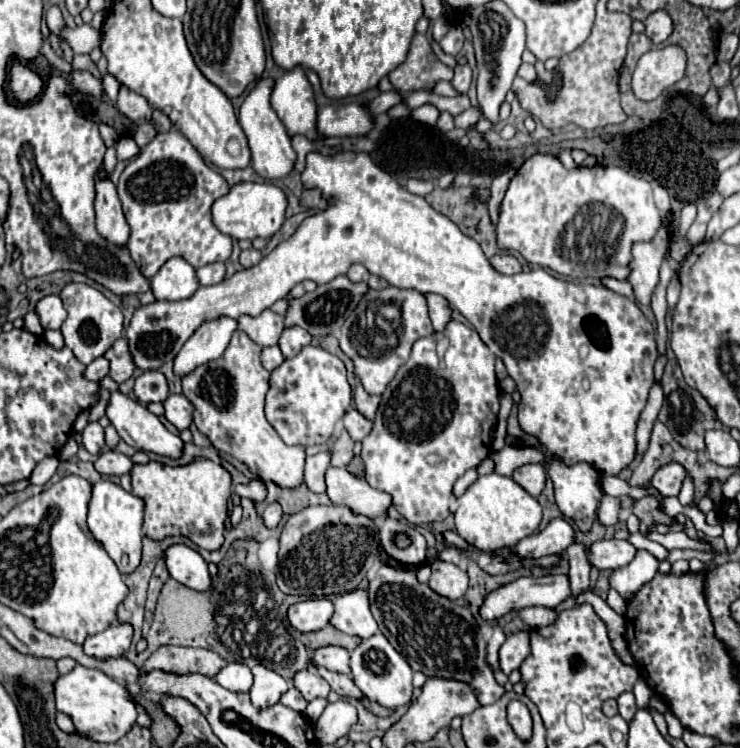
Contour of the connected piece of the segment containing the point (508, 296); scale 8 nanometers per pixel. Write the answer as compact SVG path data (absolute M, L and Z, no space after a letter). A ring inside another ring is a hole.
M310 152L306 156L306 170L302 172L306 188L320 188L324 198L334 198L328 210L306 218L296 234L278 244L260 264L236 272L232 278L216 286L200 286L192 298L178 302L152 302L138 306L130 326L124 334L134 360L140 370L160 370L162 364L174 360L182 344L204 322L218 316L238 318L242 314L258 316L276 300L284 298L290 288L302 280L326 284L340 274L346 274L350 264L364 264L370 274L388 280L396 288L414 288L422 294L434 292L444 296L480 334L482 342L502 358L510 378L522 396L518 404L520 428L536 436L546 454L562 460L566 466L586 462L594 466L602 478L620 474L636 454L634 430L640 412L646 406L648 392L654 386L652 366L658 358L654 328L638 308L634 298L620 296L604 286L574 284L550 276L546 270L530 270L514 276L496 272L484 258L476 240L462 234L458 226L436 212L422 196L404 190L394 178L380 170L364 152L342 152L336 156L322 156Z

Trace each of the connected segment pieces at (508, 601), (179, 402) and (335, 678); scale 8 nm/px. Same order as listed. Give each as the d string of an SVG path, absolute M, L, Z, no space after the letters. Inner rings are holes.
M568 576L518 578L488 592L478 614L486 622L496 622L508 612L518 612L528 606L558 606L570 596Z
M170 394L164 400L164 416L178 430L184 430L192 422L192 404L184 394Z
M314 664L314 668L318 670L318 674L332 686L332 690L334 692L338 692L342 698L352 698L352 700L362 700L364 696L362 696L362 692L360 692L360 688L354 684L354 680L348 676L348 674L340 674L340 672L330 672L330 670L326 670L326 668L322 668L322 666L316 666Z

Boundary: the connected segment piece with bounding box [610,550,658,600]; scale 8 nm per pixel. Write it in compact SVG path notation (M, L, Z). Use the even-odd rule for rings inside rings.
M638 550L630 564L610 574L610 586L624 600L630 600L630 596L634 596L634 592L642 584L646 584L646 580L652 580L656 570L658 570L658 560L648 550Z

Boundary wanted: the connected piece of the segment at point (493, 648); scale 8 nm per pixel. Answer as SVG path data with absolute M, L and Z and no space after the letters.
M496 624L494 634L492 634L490 642L488 642L488 658L486 658L486 662L490 664L492 670L498 670L498 648L504 644L504 640L506 640L506 636L504 636L502 628Z

